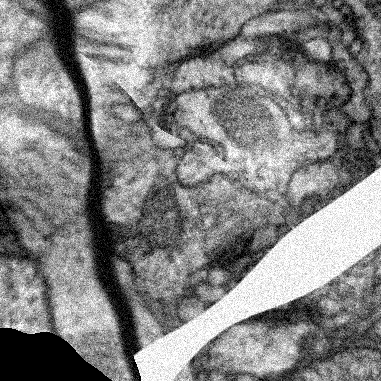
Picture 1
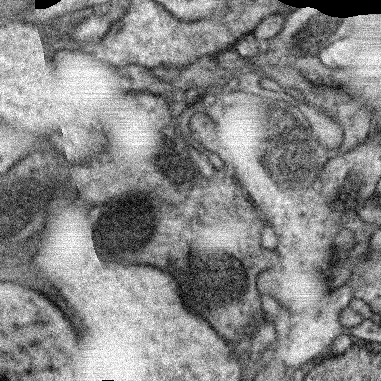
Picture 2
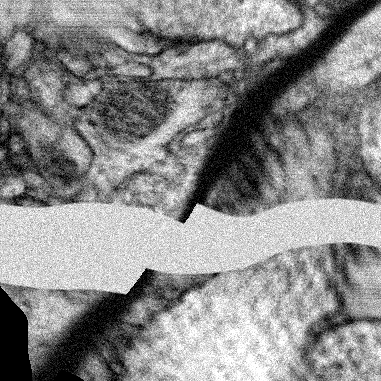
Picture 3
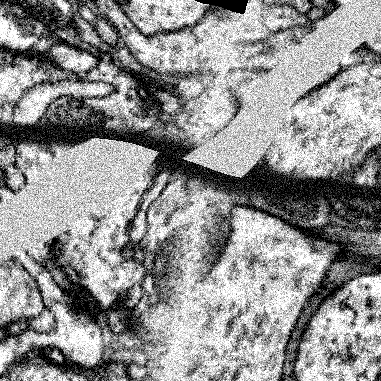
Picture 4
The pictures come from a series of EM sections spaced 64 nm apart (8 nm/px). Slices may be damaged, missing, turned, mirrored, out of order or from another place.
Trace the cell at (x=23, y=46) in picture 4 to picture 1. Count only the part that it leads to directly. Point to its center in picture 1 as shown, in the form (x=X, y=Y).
(x=317, y=50)

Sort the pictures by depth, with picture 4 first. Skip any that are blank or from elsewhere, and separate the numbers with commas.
4, 2, 3, 1

